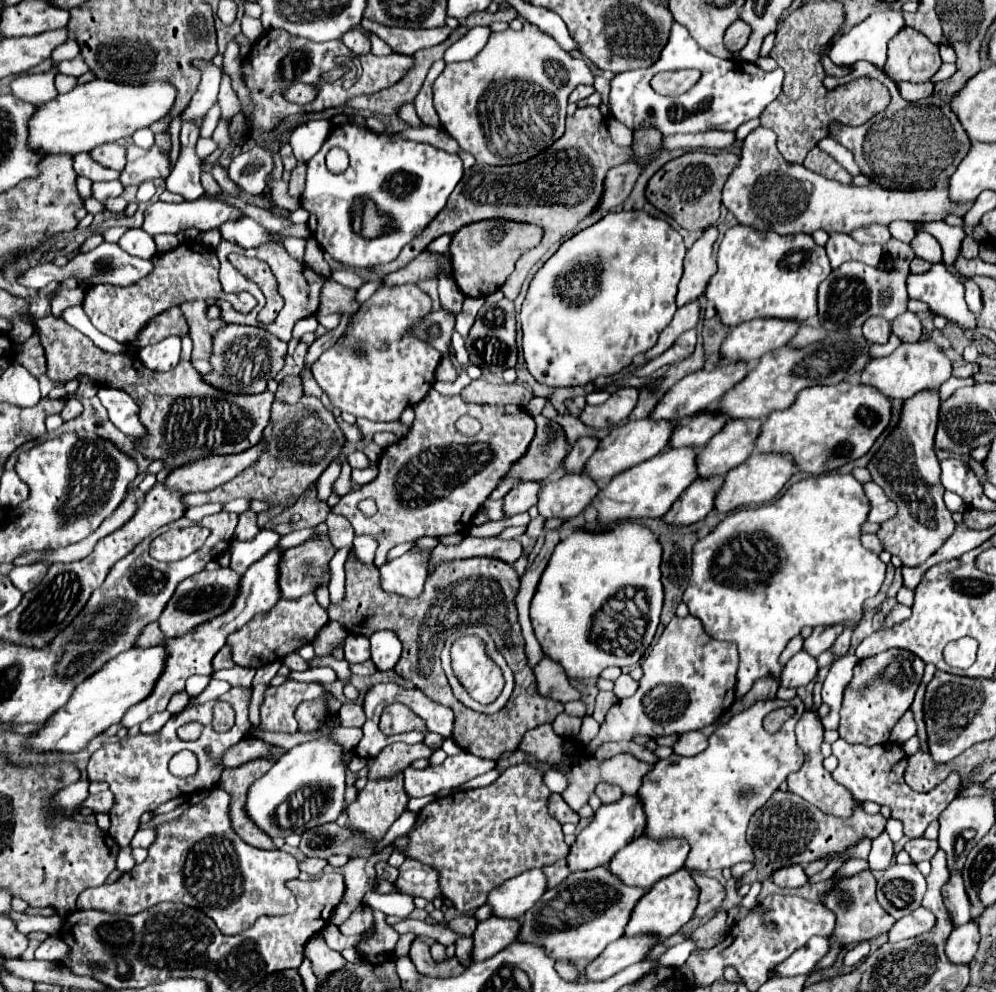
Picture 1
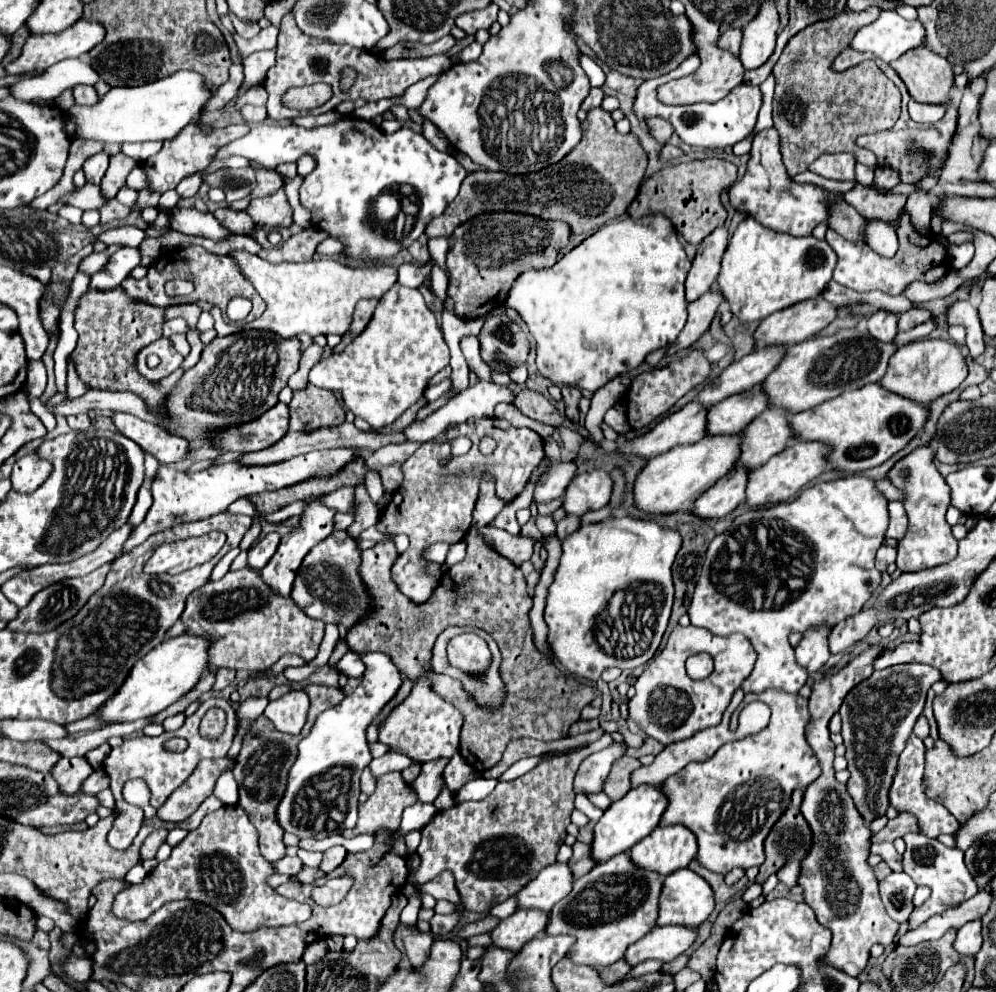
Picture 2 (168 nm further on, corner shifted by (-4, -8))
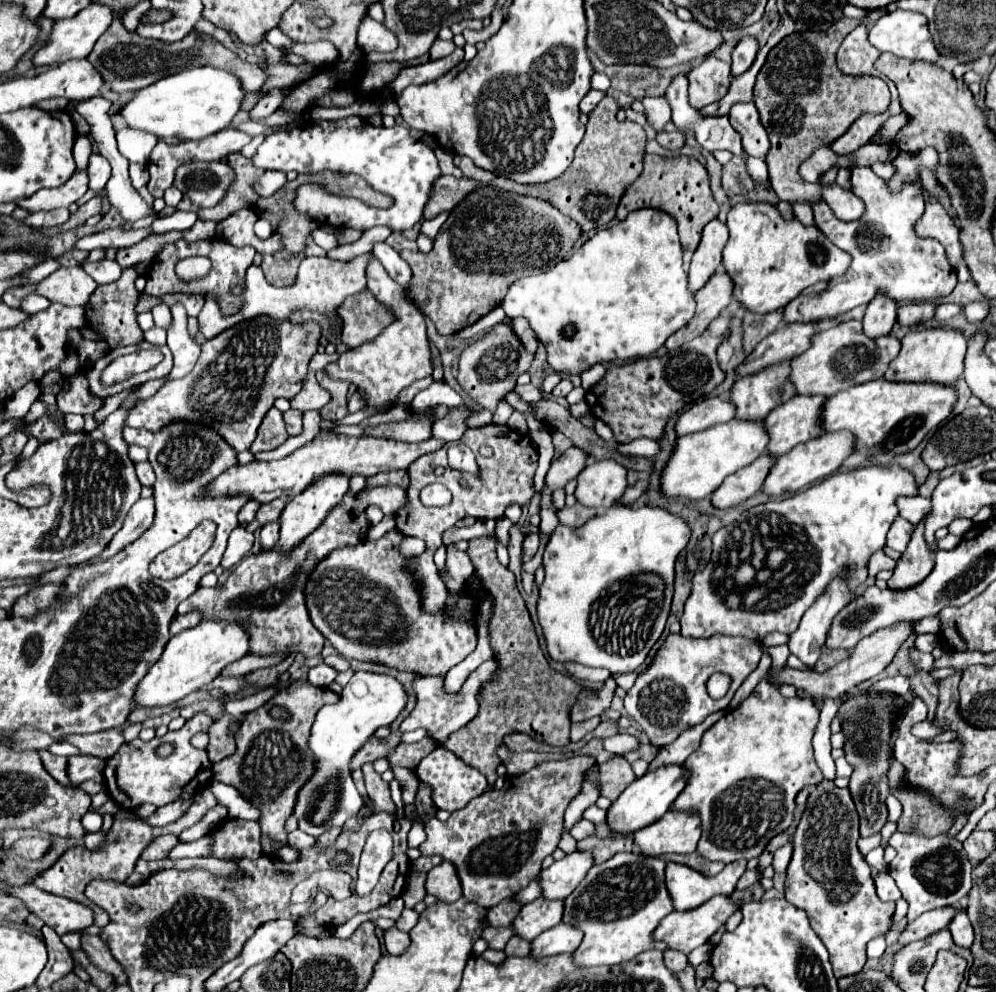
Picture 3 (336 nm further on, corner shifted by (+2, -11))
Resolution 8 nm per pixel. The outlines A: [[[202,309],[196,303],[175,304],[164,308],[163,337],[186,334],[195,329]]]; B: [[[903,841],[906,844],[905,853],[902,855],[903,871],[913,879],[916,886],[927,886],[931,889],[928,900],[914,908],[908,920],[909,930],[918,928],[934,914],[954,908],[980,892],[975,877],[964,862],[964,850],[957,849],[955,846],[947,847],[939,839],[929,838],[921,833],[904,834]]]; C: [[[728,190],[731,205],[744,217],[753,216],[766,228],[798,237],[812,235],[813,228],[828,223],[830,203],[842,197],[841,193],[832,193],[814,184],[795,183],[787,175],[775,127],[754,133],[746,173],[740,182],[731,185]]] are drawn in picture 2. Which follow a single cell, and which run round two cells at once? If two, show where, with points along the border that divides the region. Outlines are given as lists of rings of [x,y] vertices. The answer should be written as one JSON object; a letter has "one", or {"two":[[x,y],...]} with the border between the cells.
{"A":{"two":[[165,320],[177,316],[181,317],[189,329]]},"B":"one","C":"one"}

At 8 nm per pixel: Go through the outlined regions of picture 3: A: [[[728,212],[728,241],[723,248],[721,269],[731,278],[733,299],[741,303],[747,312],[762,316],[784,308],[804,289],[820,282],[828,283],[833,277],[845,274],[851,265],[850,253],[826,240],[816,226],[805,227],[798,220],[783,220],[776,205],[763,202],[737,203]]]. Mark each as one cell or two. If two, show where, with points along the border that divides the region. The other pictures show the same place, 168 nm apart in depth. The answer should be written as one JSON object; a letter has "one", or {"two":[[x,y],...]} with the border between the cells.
{"A":"one"}

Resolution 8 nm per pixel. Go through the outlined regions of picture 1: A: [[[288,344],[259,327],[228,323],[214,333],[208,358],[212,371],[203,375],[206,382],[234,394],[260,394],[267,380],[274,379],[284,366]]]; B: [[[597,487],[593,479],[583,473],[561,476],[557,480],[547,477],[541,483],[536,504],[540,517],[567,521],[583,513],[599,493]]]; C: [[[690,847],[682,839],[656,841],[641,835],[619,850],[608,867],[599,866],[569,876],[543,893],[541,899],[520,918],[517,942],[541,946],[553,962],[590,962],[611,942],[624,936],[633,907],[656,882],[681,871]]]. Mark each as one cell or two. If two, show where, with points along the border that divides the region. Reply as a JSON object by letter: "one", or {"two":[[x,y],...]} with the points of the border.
{"A":"one","B":"one","C":{"two":[[608,867],[621,882],[626,885],[639,886],[645,891]]}}

